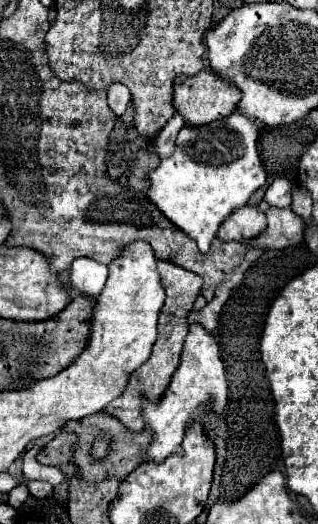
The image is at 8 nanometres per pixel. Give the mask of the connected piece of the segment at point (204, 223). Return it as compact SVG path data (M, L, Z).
M233 112L231 116L211 122L207 126L183 130L177 136L175 154L161 160L159 168L149 174L151 188L147 196L151 202L183 232L187 232L207 252L211 242L217 238L219 226L229 218L235 208L245 206L253 192L267 182L259 150L259 126L247 116Z

